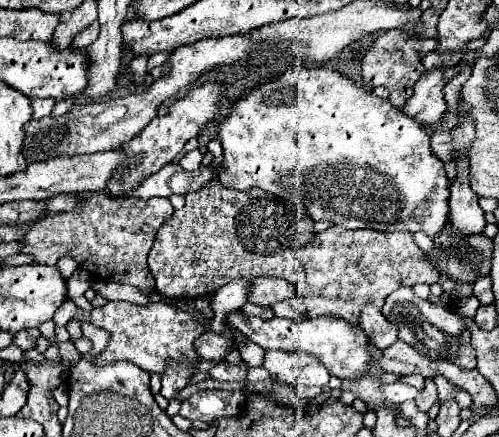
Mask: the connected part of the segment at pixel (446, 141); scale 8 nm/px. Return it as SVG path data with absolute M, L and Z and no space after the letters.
M452 130L432 134L432 152L444 164L446 162L456 162L456 160L452 160Z

